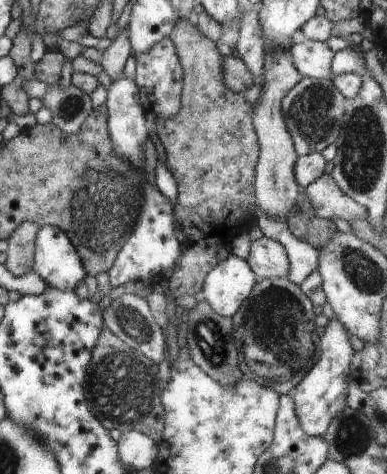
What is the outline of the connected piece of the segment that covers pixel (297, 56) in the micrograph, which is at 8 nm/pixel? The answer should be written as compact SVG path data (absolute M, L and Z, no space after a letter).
M305 40L291 45L288 53L296 68L304 78L332 78L332 59L334 51L326 42Z

